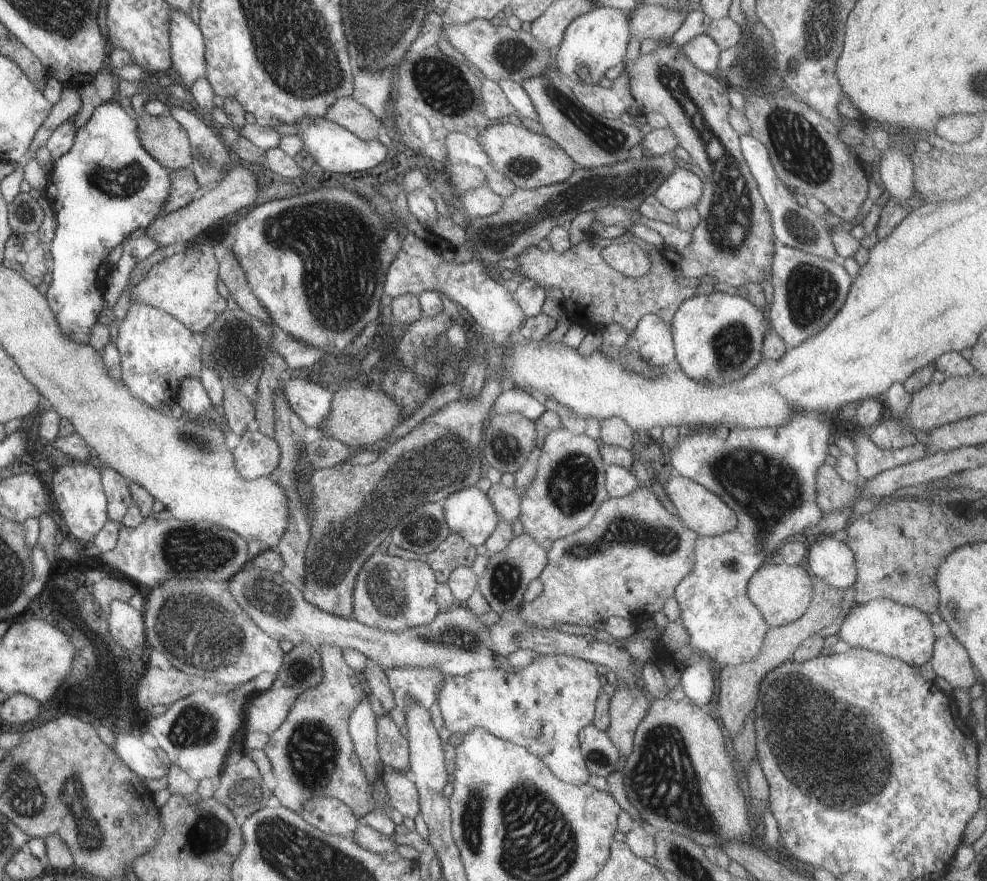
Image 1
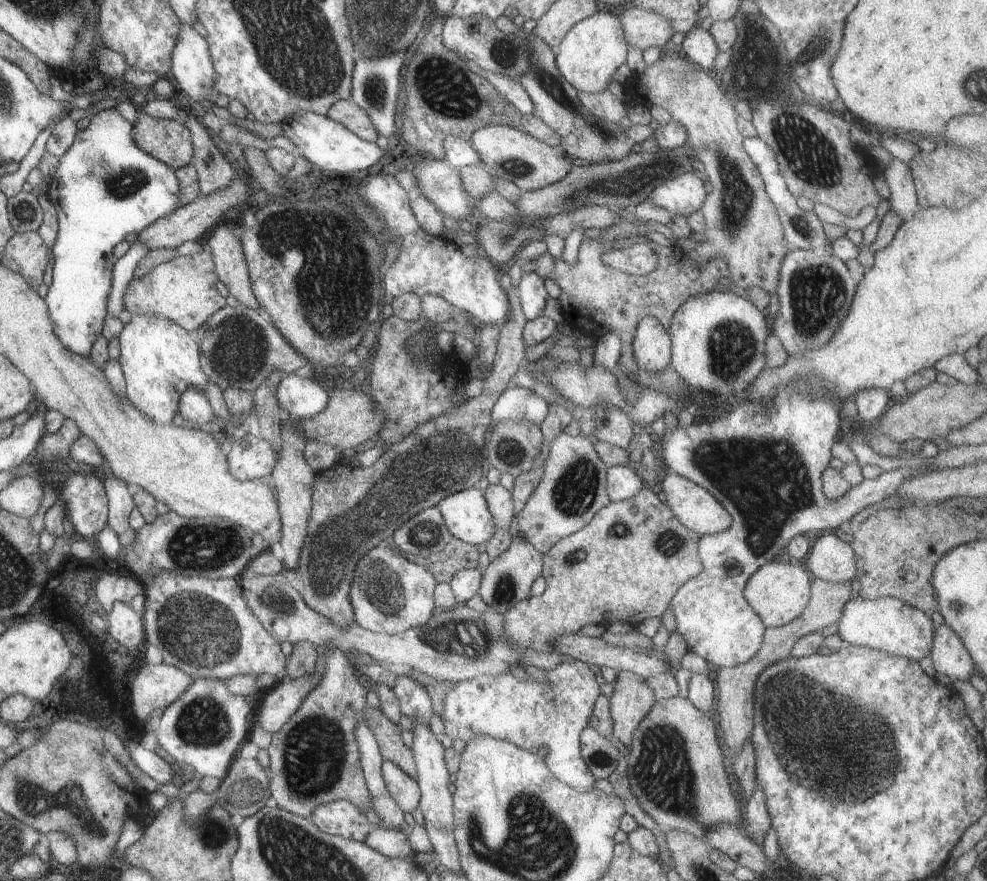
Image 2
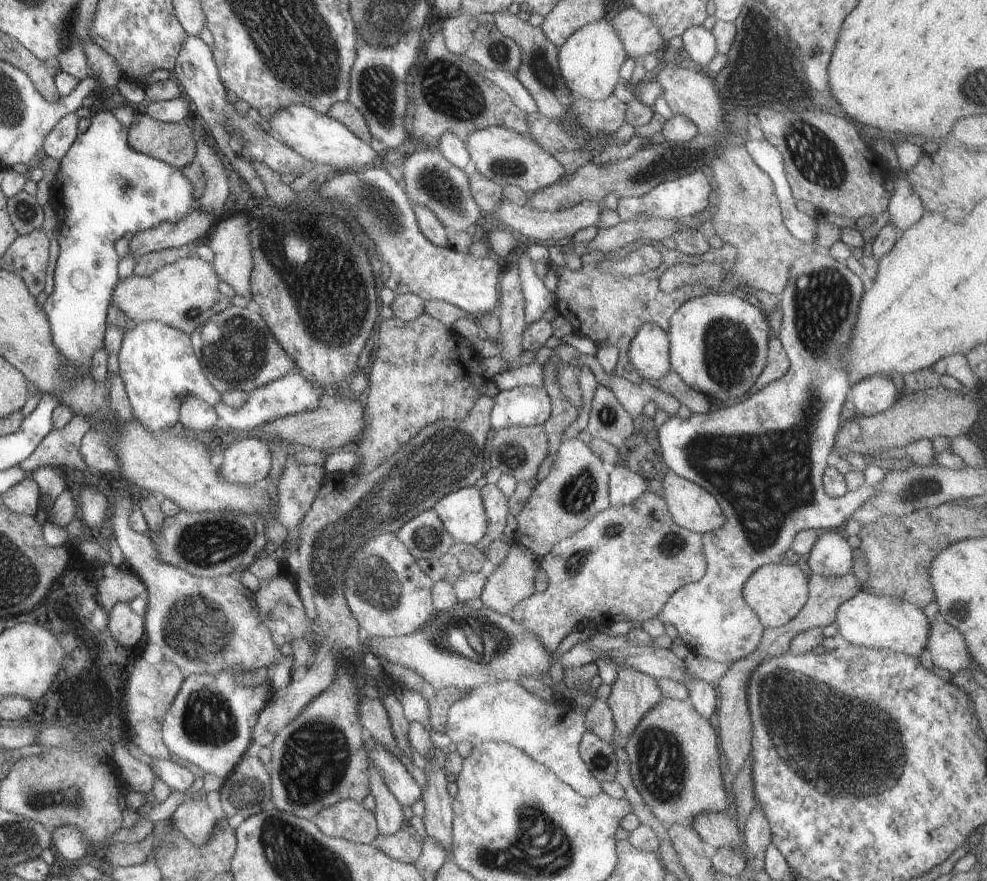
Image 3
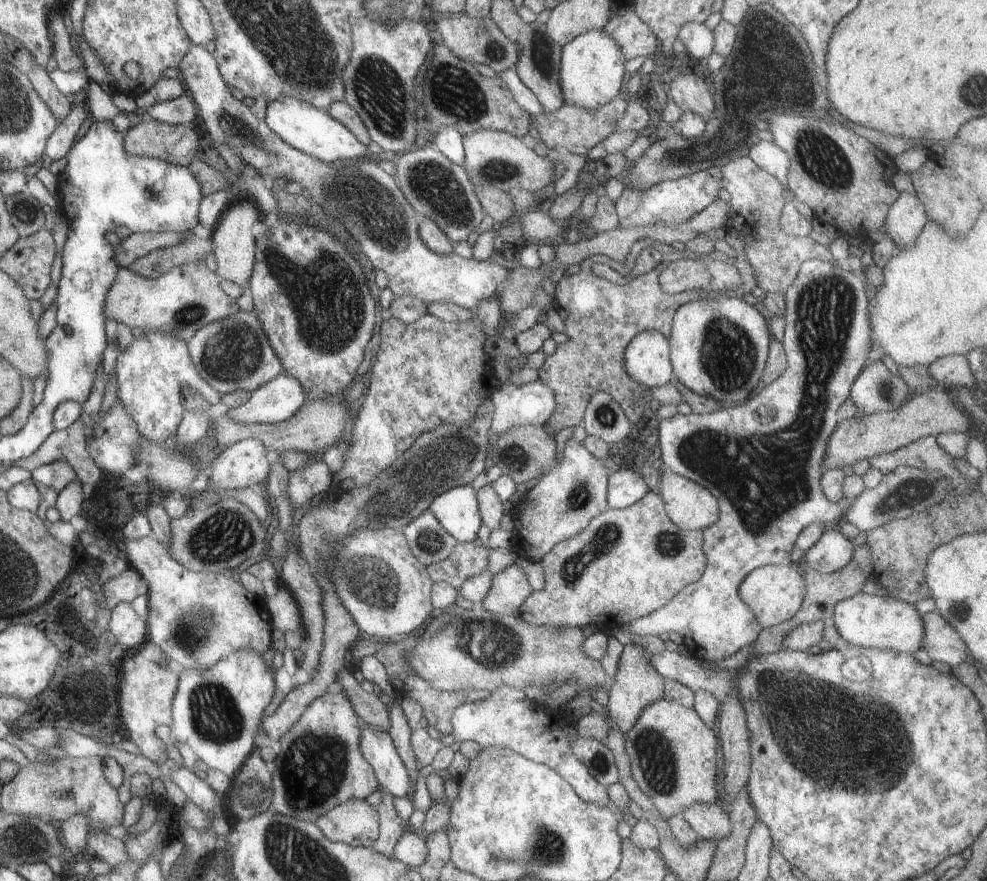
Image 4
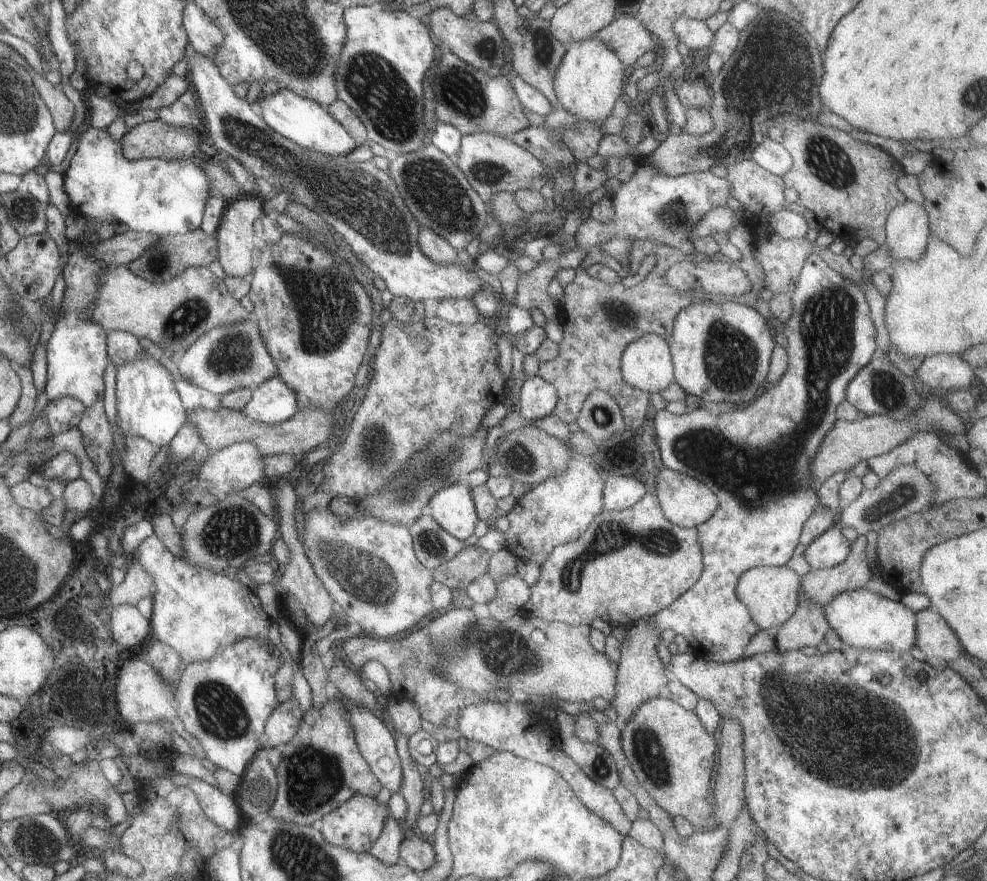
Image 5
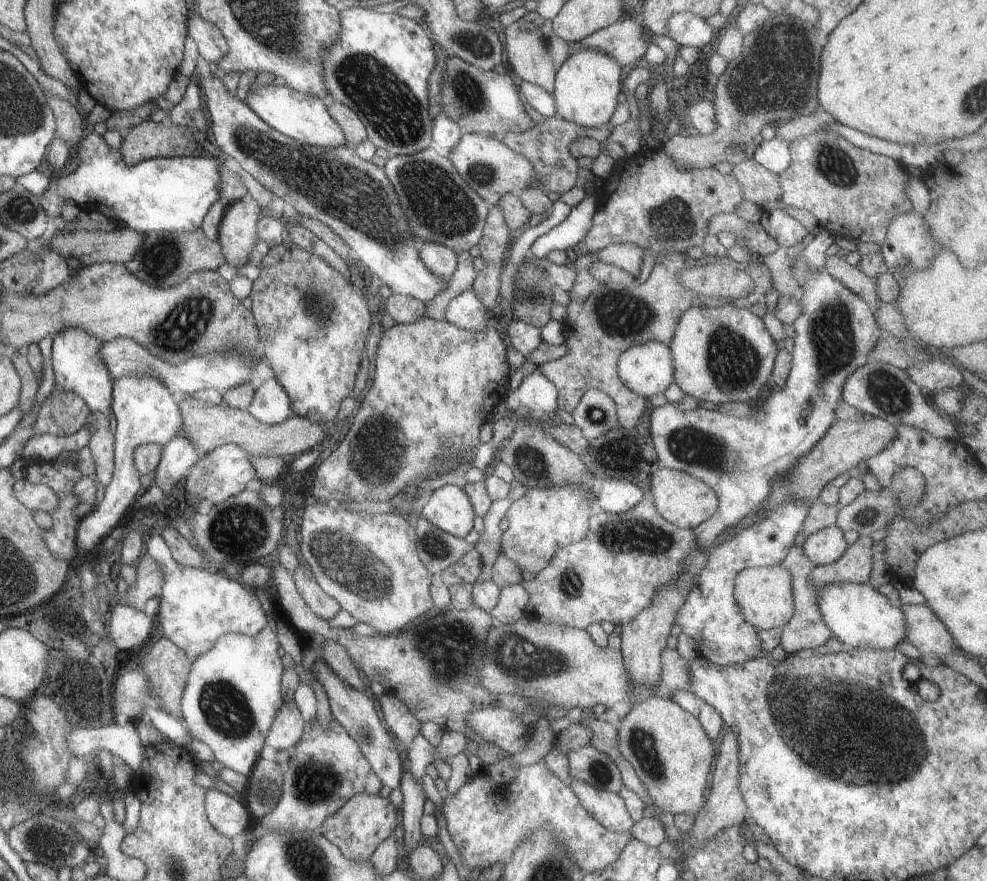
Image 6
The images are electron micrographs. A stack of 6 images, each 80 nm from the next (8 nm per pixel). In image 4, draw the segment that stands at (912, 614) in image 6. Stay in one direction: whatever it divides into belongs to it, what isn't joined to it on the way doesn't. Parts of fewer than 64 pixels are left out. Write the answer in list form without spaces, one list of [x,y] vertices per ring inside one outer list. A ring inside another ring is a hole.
[[[938,610],[925,613],[921,620],[924,625],[921,646],[934,662],[953,667],[970,659],[963,638]]]

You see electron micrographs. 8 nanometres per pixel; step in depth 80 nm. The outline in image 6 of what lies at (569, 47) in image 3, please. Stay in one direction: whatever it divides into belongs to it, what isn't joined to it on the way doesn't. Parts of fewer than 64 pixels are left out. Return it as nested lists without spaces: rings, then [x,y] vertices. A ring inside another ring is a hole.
[[[581,49],[569,56],[556,73],[552,92],[558,118],[581,127],[601,127],[609,122],[622,90],[622,67],[610,56],[594,49]]]

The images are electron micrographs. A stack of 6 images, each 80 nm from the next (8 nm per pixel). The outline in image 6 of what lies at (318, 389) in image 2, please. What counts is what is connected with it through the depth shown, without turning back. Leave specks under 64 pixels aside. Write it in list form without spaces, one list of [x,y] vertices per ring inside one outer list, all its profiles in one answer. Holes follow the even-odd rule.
[[[273,377],[255,390],[252,404],[247,411],[254,418],[269,425],[280,424],[293,415],[289,394]]]

